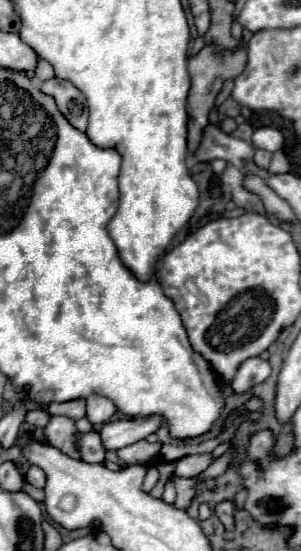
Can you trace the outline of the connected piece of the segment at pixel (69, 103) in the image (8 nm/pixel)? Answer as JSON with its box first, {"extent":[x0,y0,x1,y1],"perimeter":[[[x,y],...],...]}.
{"extent":[41,77,89,131],"perimeter":[[[53,77],[41,85],[41,91],[55,97],[59,111],[73,127],[77,127],[79,131],[87,131],[89,113],[85,107],[85,97],[79,93],[79,89],[75,89],[75,85],[71,85],[71,81]]]}

